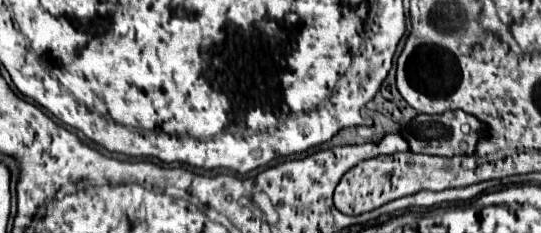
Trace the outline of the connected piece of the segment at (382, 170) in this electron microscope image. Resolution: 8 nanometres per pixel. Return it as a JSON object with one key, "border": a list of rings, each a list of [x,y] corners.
{"border":[[[397,152],[397,154],[381,154],[353,166],[335,188],[335,206],[343,214],[359,216],[369,210],[375,210],[391,200],[411,196],[421,190],[447,190],[481,182],[481,166],[449,166],[449,158],[429,156],[429,154],[413,154],[413,152]]]}

